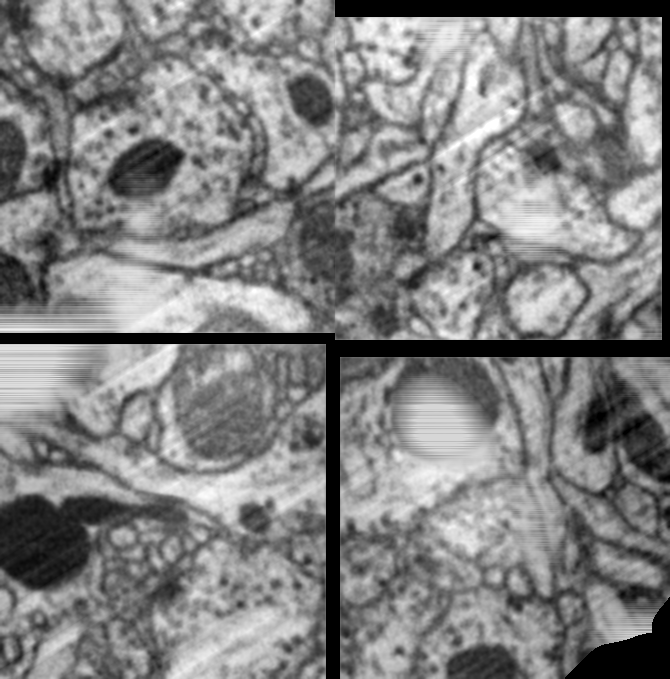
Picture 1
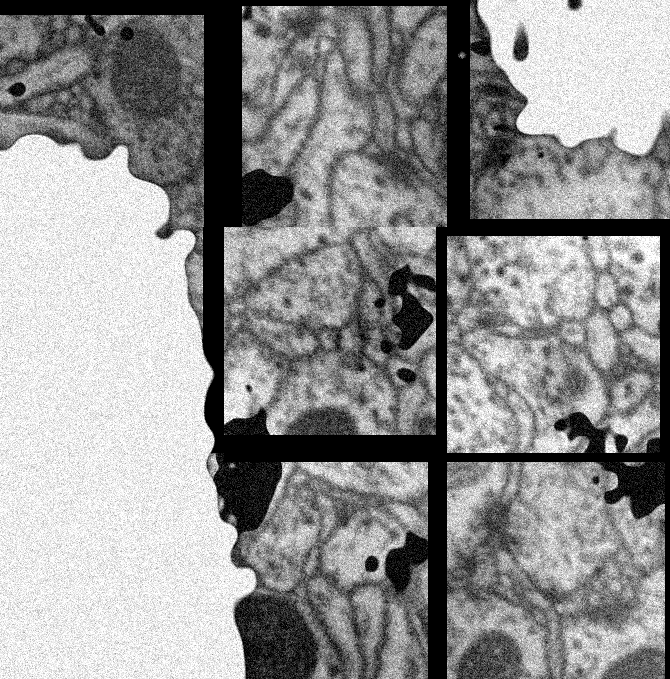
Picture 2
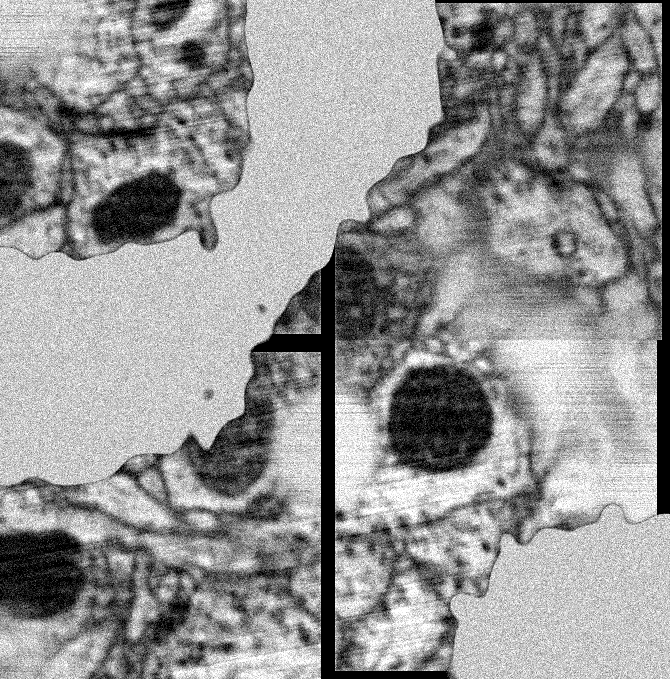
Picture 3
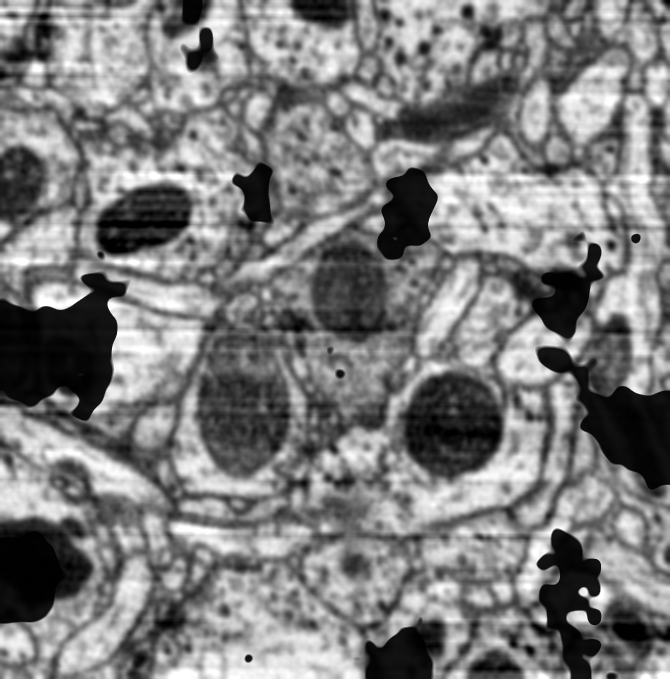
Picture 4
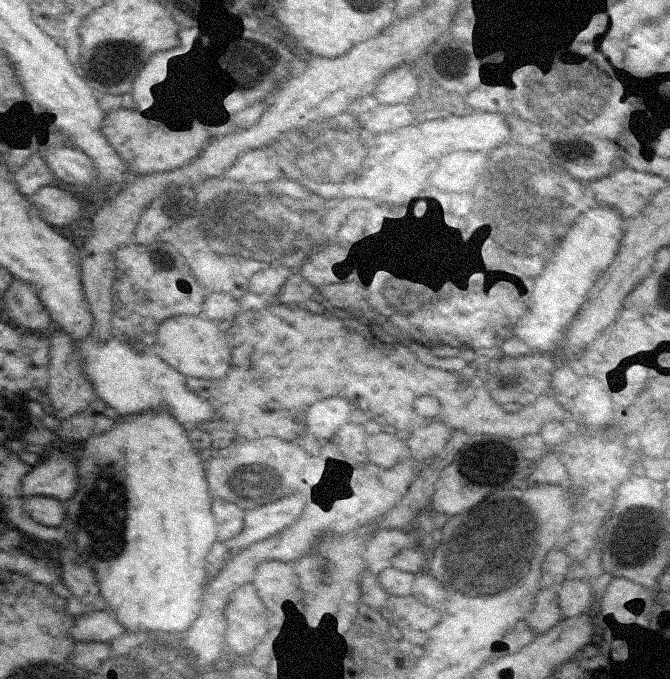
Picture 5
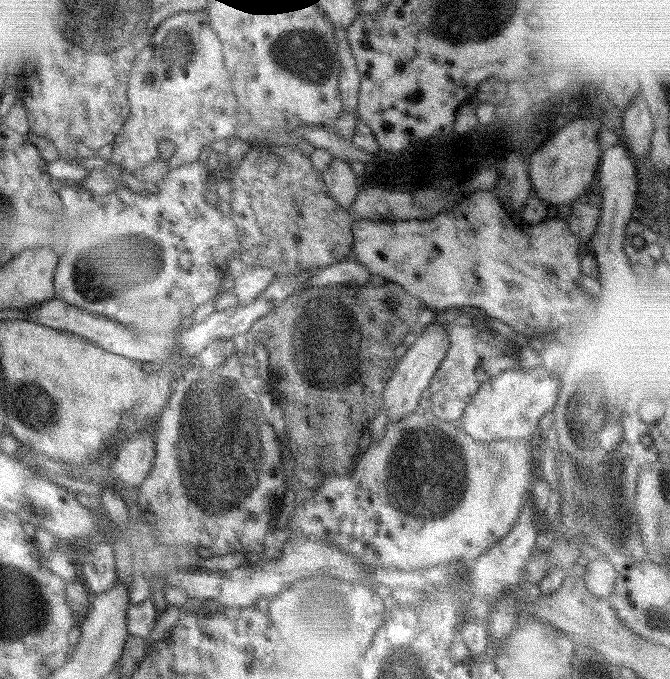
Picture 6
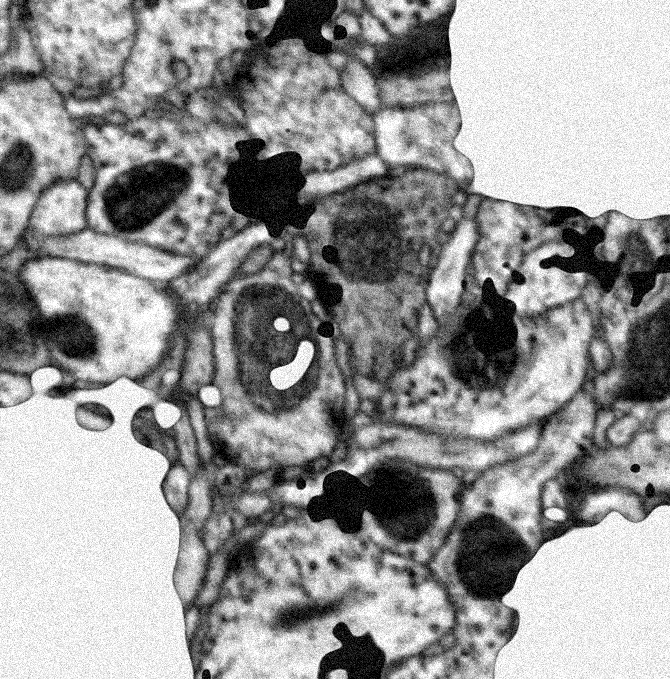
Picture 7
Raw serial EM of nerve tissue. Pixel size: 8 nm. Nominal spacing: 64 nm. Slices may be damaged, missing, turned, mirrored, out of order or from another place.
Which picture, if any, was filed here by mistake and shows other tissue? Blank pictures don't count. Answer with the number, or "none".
5

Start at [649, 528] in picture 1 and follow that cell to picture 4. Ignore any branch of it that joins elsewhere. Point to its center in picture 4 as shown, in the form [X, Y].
[631, 528]

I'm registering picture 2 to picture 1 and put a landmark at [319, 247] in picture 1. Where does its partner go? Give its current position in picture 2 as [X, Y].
[136, 79]

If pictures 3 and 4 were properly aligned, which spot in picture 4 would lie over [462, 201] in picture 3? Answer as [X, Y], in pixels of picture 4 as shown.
[470, 199]

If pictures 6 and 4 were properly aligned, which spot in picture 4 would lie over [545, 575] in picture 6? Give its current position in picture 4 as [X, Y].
[572, 521]

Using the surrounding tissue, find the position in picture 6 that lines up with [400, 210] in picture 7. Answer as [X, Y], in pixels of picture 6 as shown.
[364, 322]

